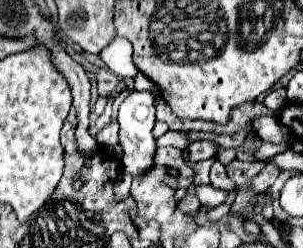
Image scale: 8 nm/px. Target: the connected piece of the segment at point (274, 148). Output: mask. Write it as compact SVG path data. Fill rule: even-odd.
M264 141L259 150L256 152L255 159L267 161L280 151L281 151L280 146Z

